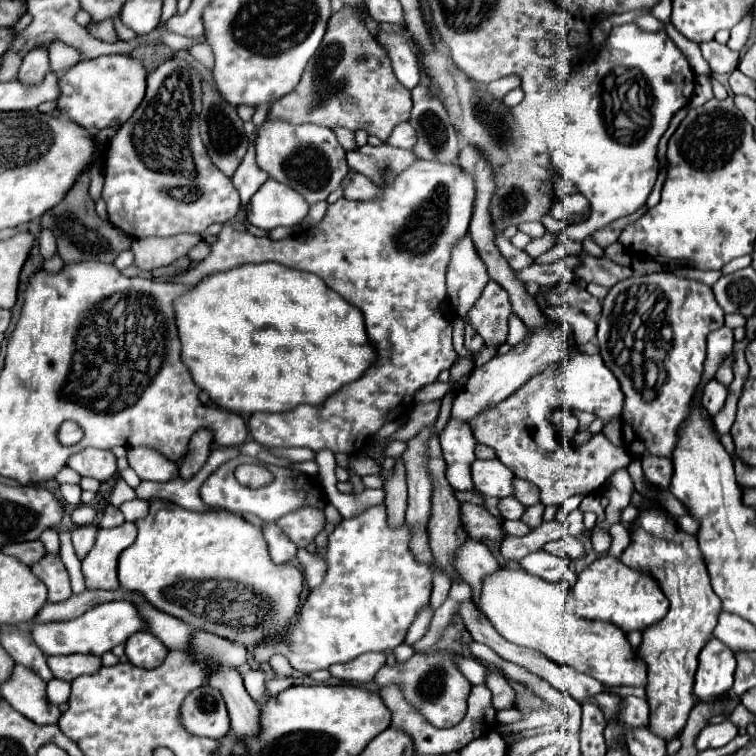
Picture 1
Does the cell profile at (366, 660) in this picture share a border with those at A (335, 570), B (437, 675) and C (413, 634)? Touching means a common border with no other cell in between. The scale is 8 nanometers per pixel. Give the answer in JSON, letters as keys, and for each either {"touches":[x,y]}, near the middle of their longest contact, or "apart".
{"A":{"touches":[357,657]},"B":{"touches":[377,670]},"C":"apart"}

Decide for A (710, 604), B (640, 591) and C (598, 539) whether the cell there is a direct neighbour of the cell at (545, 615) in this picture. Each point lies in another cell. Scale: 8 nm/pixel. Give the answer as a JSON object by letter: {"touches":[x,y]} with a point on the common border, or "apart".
{"A":{"touches":[643,665]},"B":{"touches":[601,621]},"C":"apart"}

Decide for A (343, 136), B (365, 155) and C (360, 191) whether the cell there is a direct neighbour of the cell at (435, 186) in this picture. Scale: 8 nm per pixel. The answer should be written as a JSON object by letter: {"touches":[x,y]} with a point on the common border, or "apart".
{"A":"apart","B":{"touches":[400,173]},"C":{"touches":[362,199]}}

